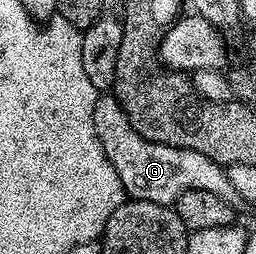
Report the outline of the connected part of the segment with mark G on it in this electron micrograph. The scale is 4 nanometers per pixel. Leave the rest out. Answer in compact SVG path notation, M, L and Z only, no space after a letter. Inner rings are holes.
M113 95L99 96L94 108L94 126L104 147L104 155L112 163L116 175L120 175L127 198L173 206L184 191L195 189L212 191L212 195L220 195L220 199L231 203L239 200L238 192L232 183L228 183L223 166L208 159L208 155L200 155L200 151L188 151L142 137L134 130L128 115L122 110L122 104Z

